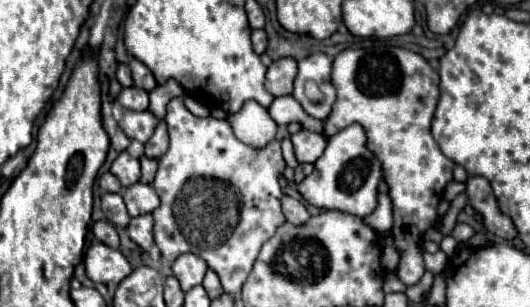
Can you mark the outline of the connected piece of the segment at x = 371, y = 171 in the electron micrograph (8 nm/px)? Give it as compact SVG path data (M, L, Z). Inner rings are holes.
M353 123L339 133L327 137L325 153L315 161L315 171L305 177L295 189L301 197L319 209L337 209L357 217L367 217L377 207L377 187L383 181L383 167L375 153L367 147L365 129Z

